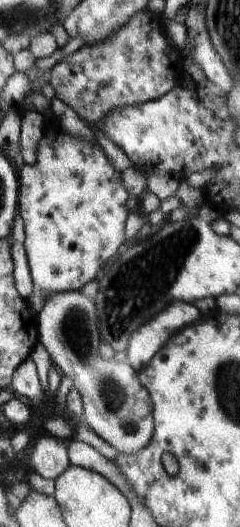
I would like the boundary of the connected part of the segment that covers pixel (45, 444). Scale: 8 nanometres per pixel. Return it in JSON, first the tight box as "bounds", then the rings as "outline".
{"bounds":[29,437,72,479],"outline":[[[42,437],[33,446],[29,456],[30,470],[45,479],[57,479],[72,463],[69,461],[68,447],[56,437]]]}

